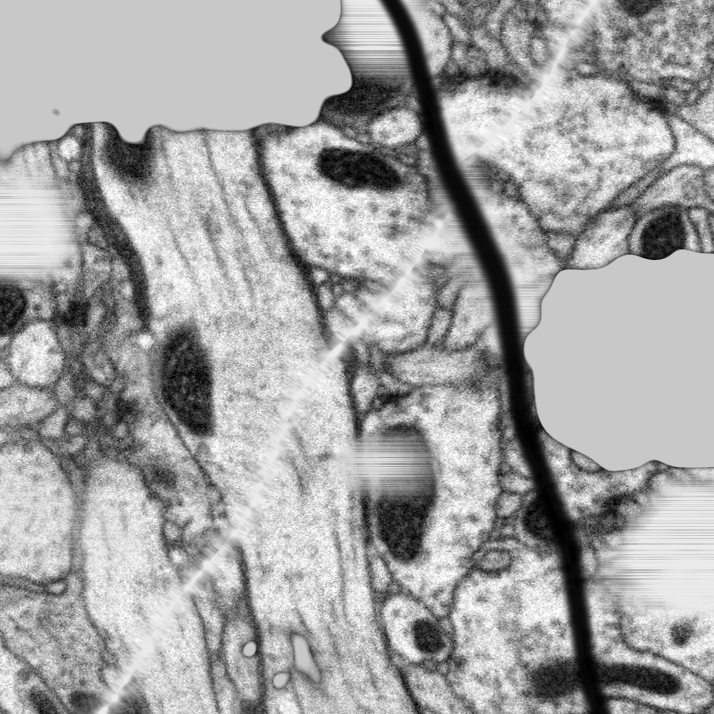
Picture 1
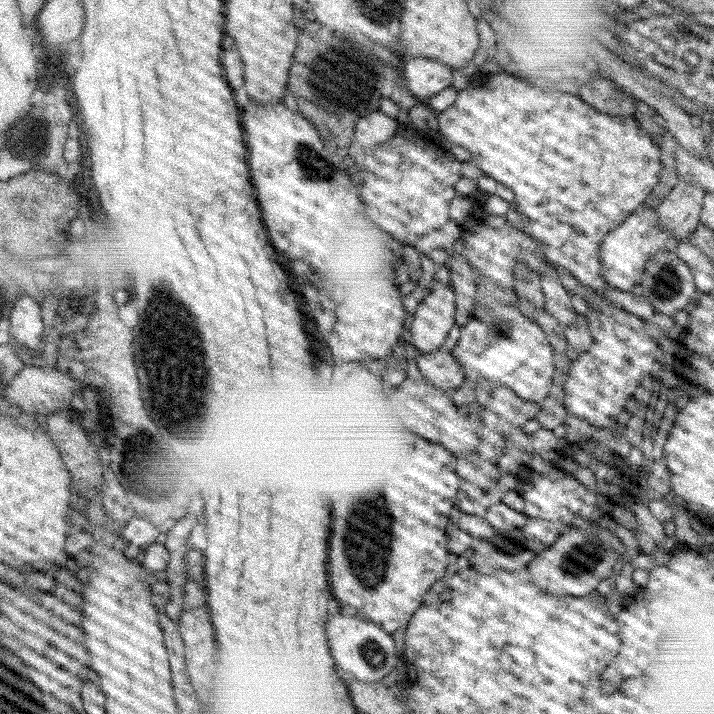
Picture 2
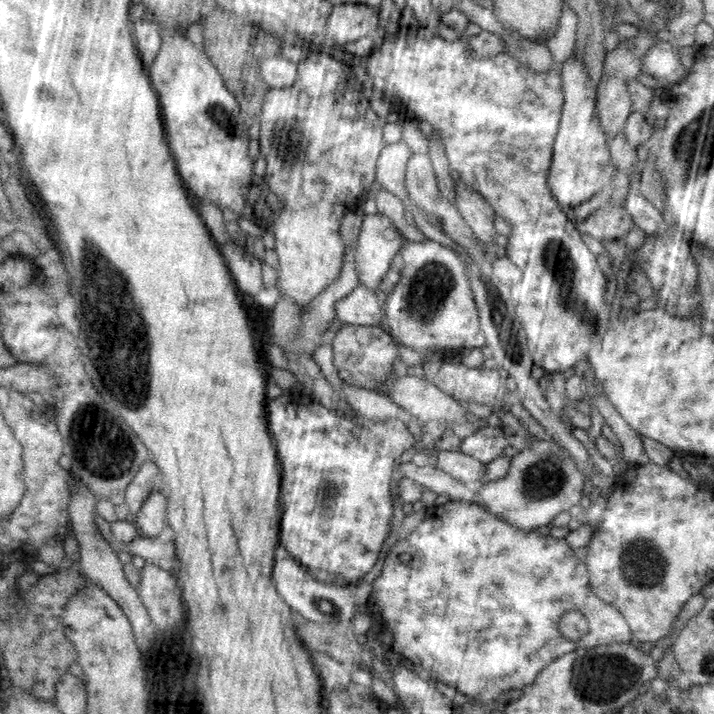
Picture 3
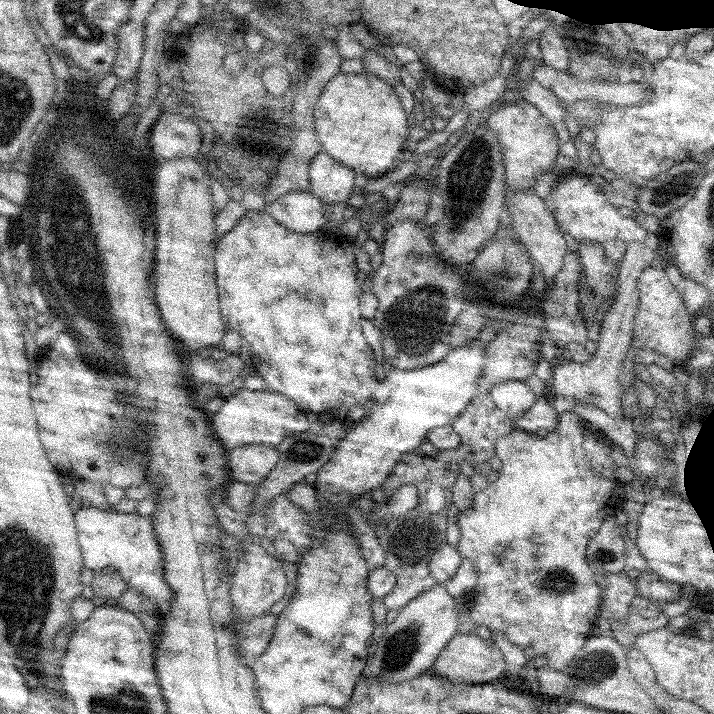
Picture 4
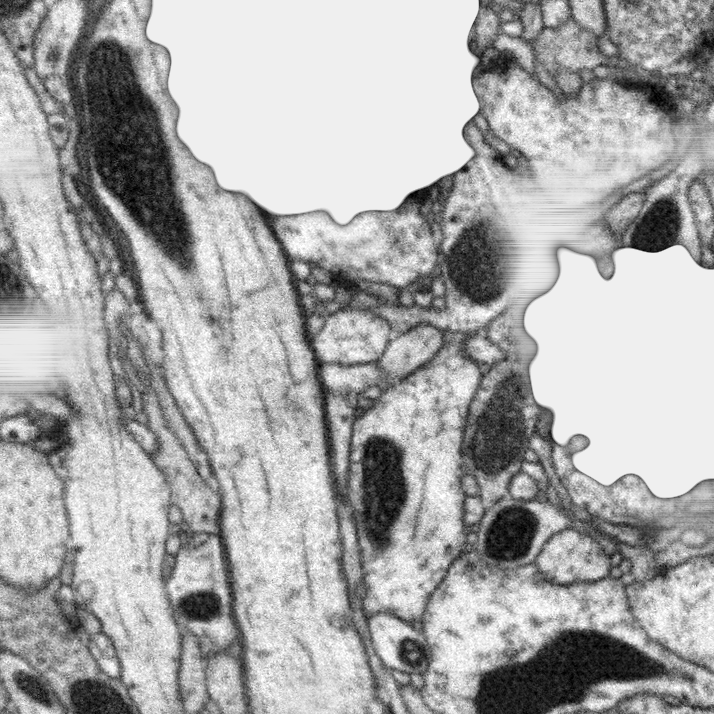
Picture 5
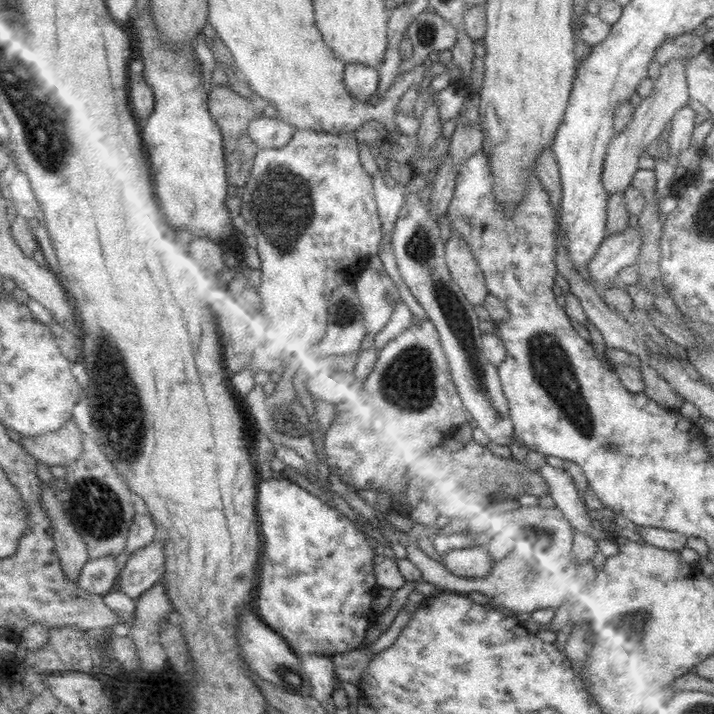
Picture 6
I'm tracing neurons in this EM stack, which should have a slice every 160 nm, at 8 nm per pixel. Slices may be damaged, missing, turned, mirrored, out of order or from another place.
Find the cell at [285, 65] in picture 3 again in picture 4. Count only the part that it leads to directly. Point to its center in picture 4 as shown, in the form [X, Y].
[300, 212]

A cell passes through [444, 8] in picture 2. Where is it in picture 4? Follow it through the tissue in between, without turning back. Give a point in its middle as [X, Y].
[359, 119]

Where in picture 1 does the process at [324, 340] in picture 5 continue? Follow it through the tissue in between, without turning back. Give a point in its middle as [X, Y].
[394, 315]

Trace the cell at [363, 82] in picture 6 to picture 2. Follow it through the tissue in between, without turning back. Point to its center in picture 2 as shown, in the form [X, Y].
[424, 77]

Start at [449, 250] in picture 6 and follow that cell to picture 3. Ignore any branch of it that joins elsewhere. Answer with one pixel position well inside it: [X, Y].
[480, 218]

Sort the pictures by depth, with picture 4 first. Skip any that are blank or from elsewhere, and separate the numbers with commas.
4, 5, 1, 2, 3, 6

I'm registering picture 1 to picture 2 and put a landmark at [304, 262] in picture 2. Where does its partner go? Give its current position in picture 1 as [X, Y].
[321, 252]

